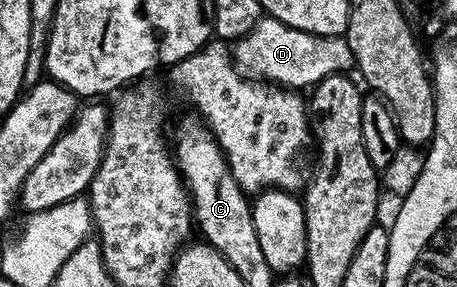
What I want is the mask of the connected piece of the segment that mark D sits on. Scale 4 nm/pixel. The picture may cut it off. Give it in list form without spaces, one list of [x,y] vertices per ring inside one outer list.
[[[263,16],[232,49],[233,66],[244,78],[264,80],[285,89],[315,86],[326,76],[347,74],[355,68],[353,53],[345,36],[314,35]]]

